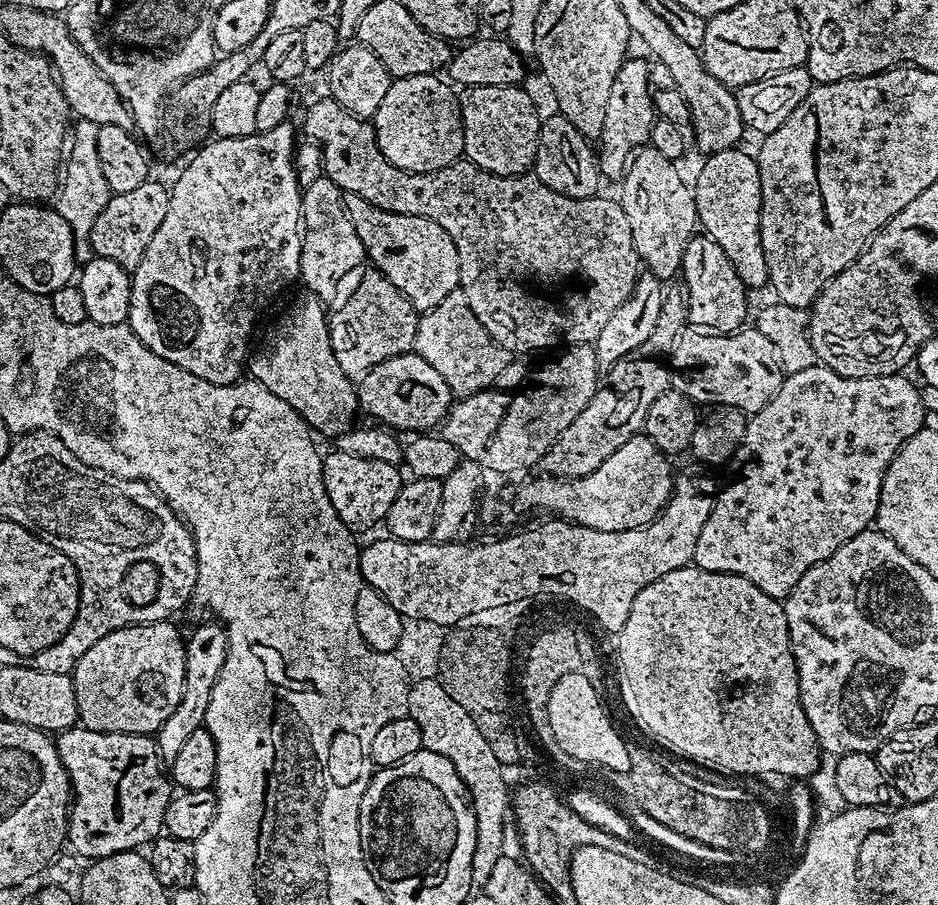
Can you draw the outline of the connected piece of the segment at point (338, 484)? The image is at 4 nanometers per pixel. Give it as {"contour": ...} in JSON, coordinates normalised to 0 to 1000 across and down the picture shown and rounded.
{"contour":[[[357,497],[344,505],[345,540],[352,550],[352,559],[370,583],[397,583],[408,576],[412,564],[416,564],[429,534],[428,518],[416,510],[399,510],[399,506],[377,506]]]}

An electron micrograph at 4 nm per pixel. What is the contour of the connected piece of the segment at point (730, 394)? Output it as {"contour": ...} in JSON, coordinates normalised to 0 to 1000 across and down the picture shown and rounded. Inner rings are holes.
{"contour":[[[793,360],[776,370],[730,361],[714,394],[714,424],[731,440],[746,449],[773,446],[795,457],[812,453],[834,427],[838,412],[832,402],[829,387],[817,369],[804,360]]]}

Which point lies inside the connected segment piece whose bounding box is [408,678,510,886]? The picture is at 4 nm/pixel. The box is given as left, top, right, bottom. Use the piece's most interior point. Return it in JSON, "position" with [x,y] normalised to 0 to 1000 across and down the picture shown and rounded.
{"position":[475,806]}

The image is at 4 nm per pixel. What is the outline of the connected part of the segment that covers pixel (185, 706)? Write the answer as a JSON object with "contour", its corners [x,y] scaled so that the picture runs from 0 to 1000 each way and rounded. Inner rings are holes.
{"contour":[[[233,687],[213,690],[199,704],[196,713],[198,723],[198,747],[194,754],[194,769],[190,780],[186,780],[186,789],[173,798],[173,802],[164,811],[166,830],[172,841],[182,842],[190,833],[190,828],[203,817],[207,807],[217,803],[220,780],[224,780],[224,767],[228,762],[228,754],[232,754],[232,745],[237,740],[237,731],[241,729],[243,706],[239,699],[239,691]]]}

